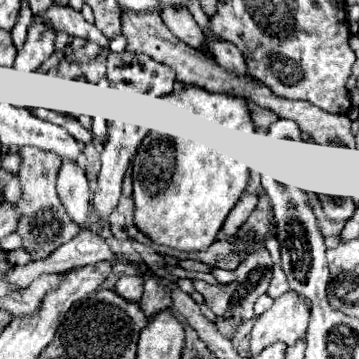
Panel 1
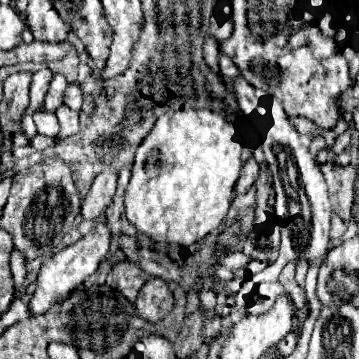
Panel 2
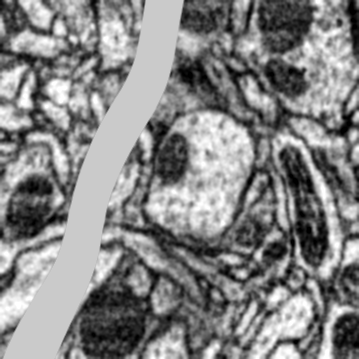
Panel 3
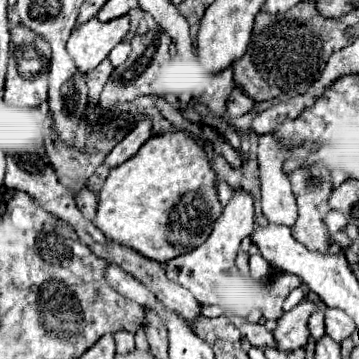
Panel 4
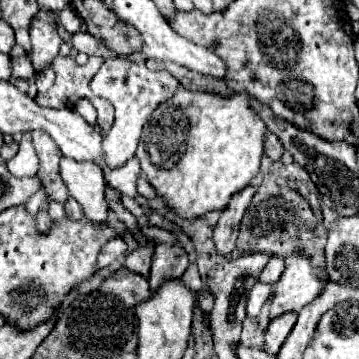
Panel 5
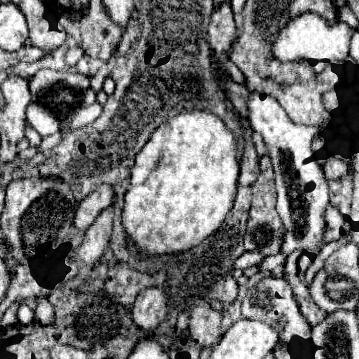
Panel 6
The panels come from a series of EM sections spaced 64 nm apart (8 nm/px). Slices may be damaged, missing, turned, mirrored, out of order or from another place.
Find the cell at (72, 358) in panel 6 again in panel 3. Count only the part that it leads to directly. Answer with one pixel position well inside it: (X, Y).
(79, 358)

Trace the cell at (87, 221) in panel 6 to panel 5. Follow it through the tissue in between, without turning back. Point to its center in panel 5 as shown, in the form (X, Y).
(135, 92)

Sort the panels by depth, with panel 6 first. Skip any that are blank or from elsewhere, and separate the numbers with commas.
6, 2, 3, 1, 4, 5

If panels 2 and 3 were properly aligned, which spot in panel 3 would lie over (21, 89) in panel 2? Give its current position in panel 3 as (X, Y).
(9, 86)

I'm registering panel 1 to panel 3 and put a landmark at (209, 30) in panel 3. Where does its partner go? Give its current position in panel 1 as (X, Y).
(193, 5)

